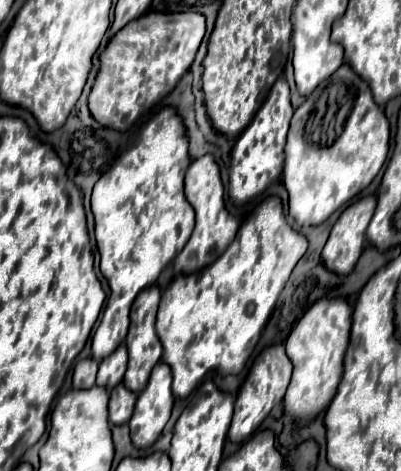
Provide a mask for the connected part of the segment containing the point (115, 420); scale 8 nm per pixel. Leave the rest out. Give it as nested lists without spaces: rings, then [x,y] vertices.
[[[123,383],[117,385],[111,391],[111,401],[109,401],[109,421],[113,425],[125,425],[131,419],[131,413],[135,409],[137,395],[131,393]]]

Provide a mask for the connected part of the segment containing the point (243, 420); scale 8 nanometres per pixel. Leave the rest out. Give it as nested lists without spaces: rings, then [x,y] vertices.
[[[283,345],[267,347],[253,361],[253,367],[251,367],[249,375],[247,375],[245,383],[241,385],[241,389],[237,393],[235,415],[233,415],[233,421],[231,421],[231,427],[229,427],[229,439],[233,443],[243,443],[243,441],[247,441],[257,431],[257,427],[271,413],[271,409],[283,401],[283,395],[287,391],[289,381],[291,381],[291,361],[285,355]]]

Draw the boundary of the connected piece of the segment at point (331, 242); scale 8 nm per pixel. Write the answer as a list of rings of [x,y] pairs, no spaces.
[[[363,197],[341,213],[321,253],[323,265],[329,271],[337,275],[349,275],[353,271],[359,255],[363,253],[365,229],[375,213],[375,205],[375,197]]]

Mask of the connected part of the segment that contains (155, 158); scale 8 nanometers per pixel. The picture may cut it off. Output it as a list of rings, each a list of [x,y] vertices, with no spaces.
[[[165,107],[149,123],[141,127],[135,147],[127,149],[115,161],[115,165],[95,183],[93,197],[91,197],[91,209],[95,215],[95,237],[101,255],[101,273],[107,277],[111,289],[107,307],[101,317],[101,325],[93,335],[95,361],[103,361],[125,341],[129,329],[129,311],[137,293],[157,283],[161,271],[177,257],[177,253],[185,247],[185,243],[193,233],[195,213],[183,195],[183,177],[191,163],[187,161],[187,151],[189,151],[189,141],[185,135],[185,127],[179,115],[175,113],[175,109]]]

